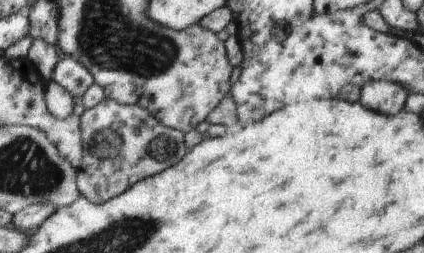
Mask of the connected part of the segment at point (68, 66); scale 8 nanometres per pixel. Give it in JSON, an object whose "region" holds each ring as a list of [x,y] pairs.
{"region":[[[70,54],[58,60],[51,81],[60,84],[72,97],[82,97],[93,84],[93,76]]]}

